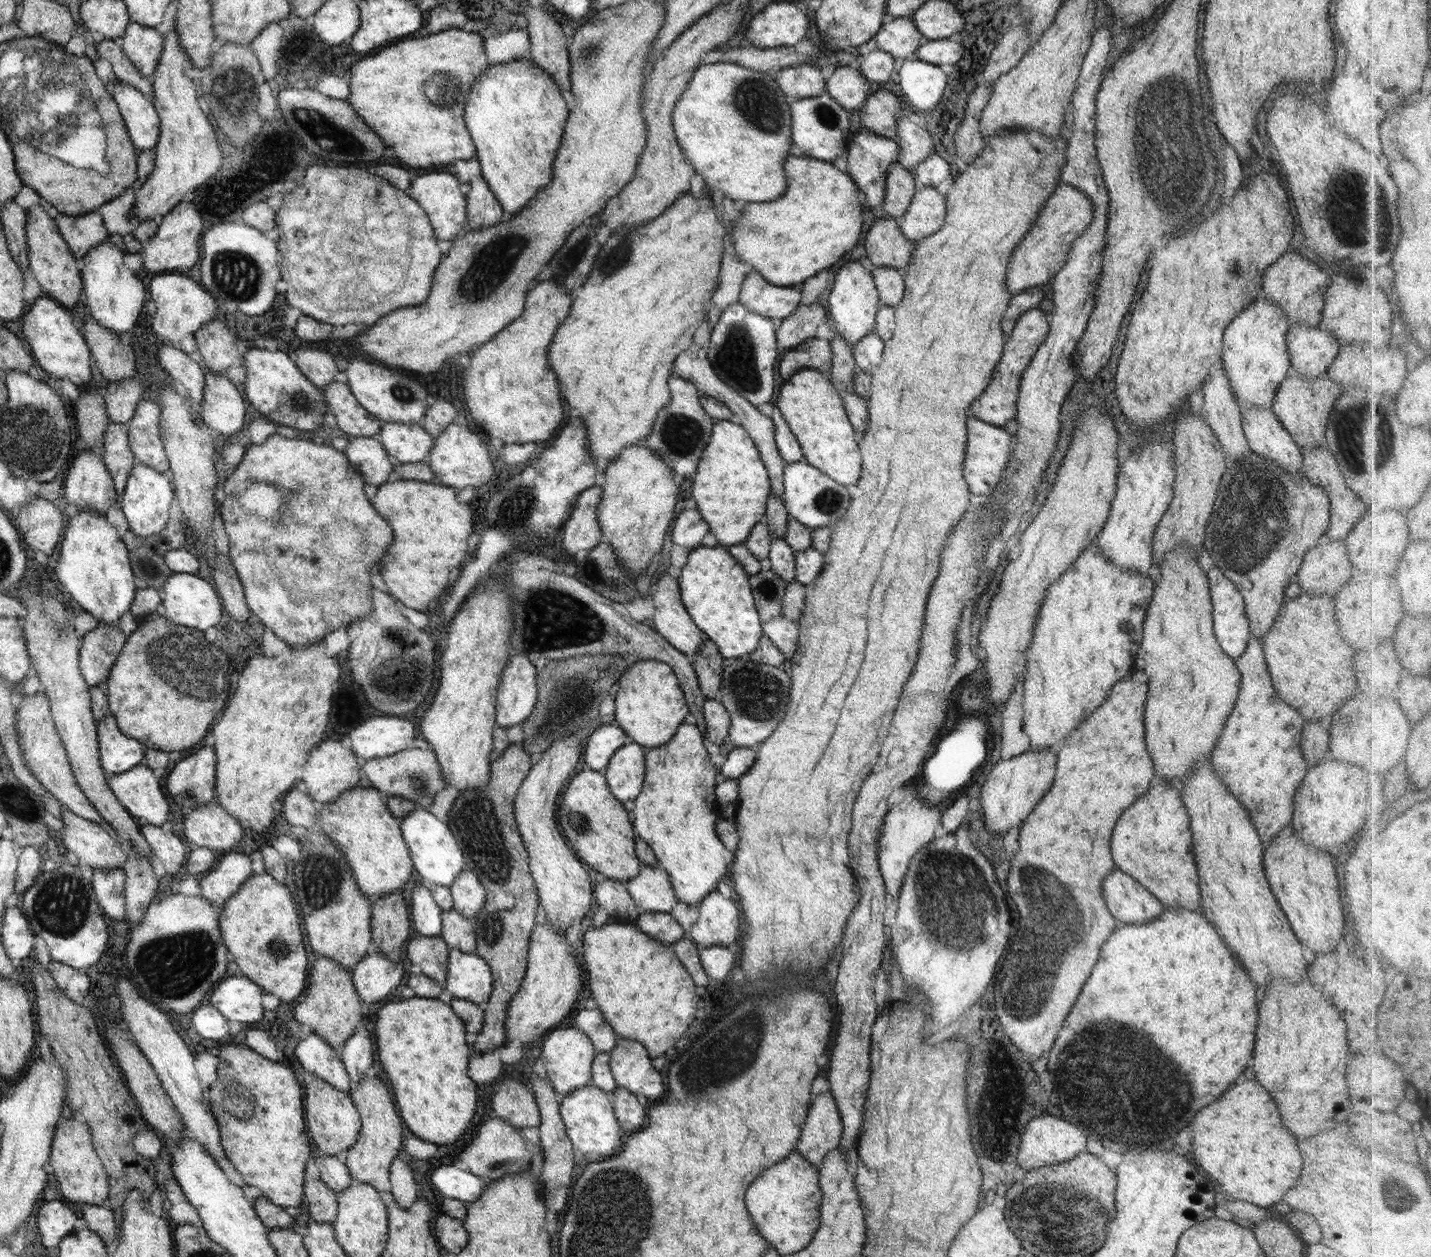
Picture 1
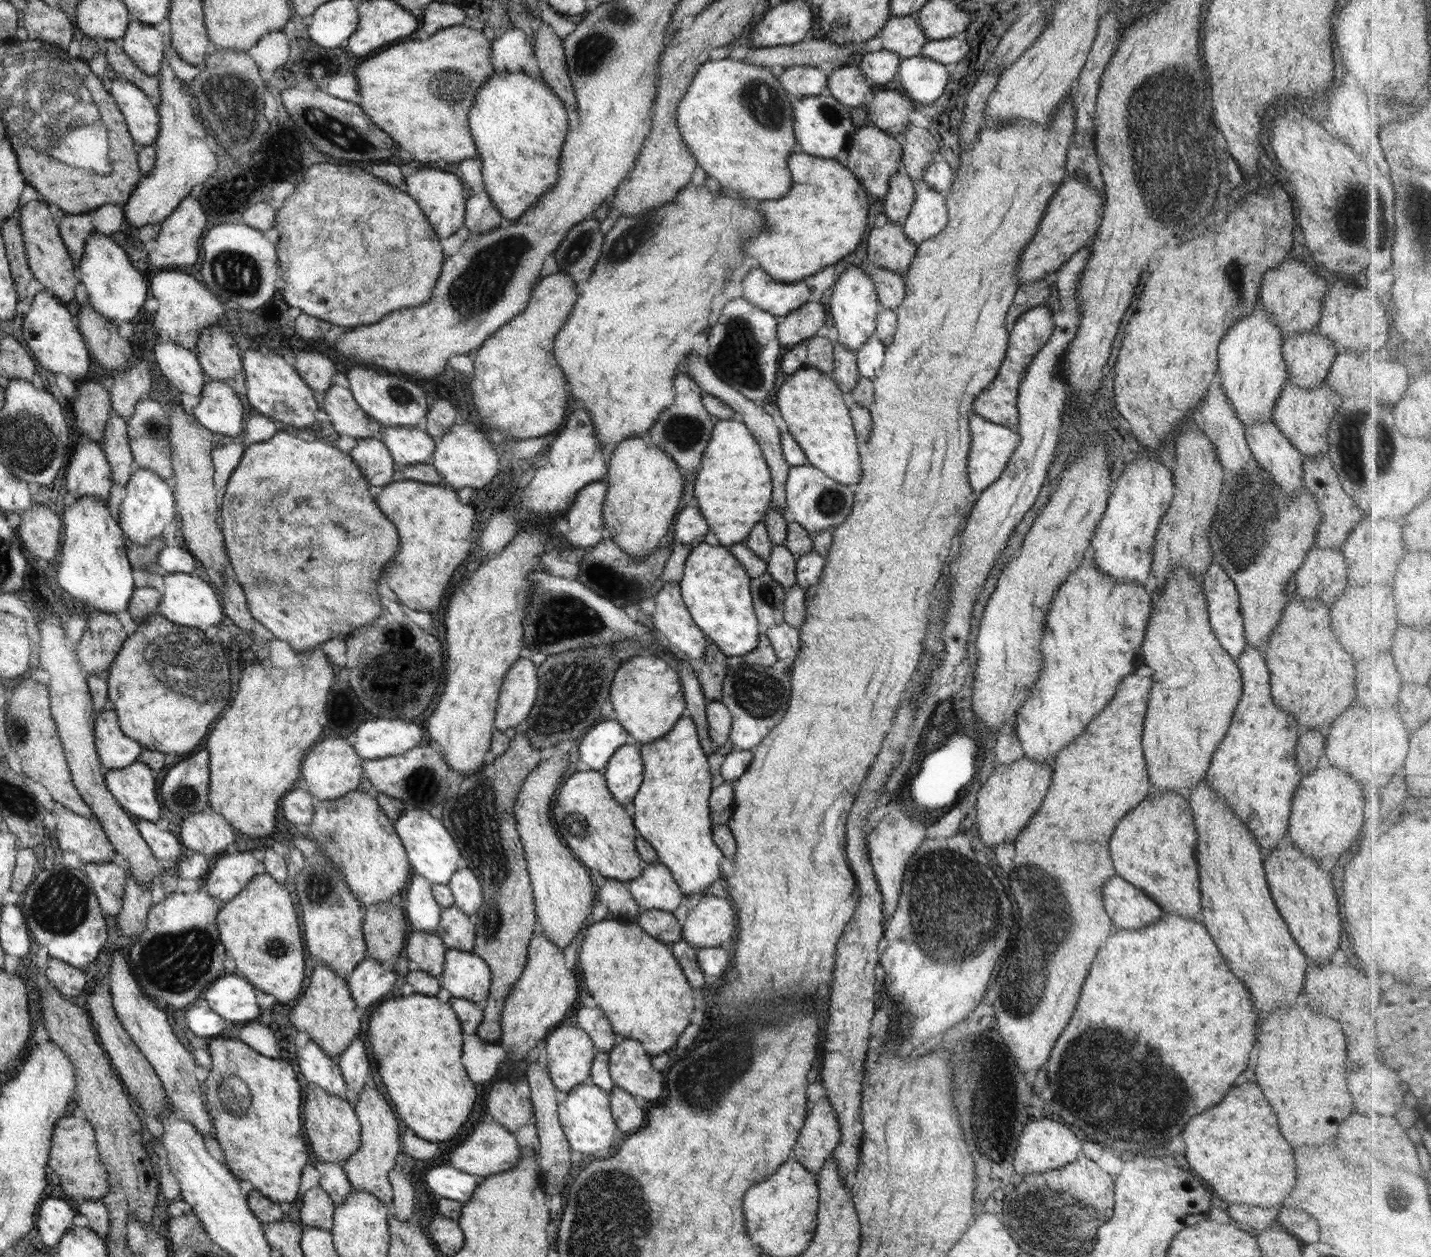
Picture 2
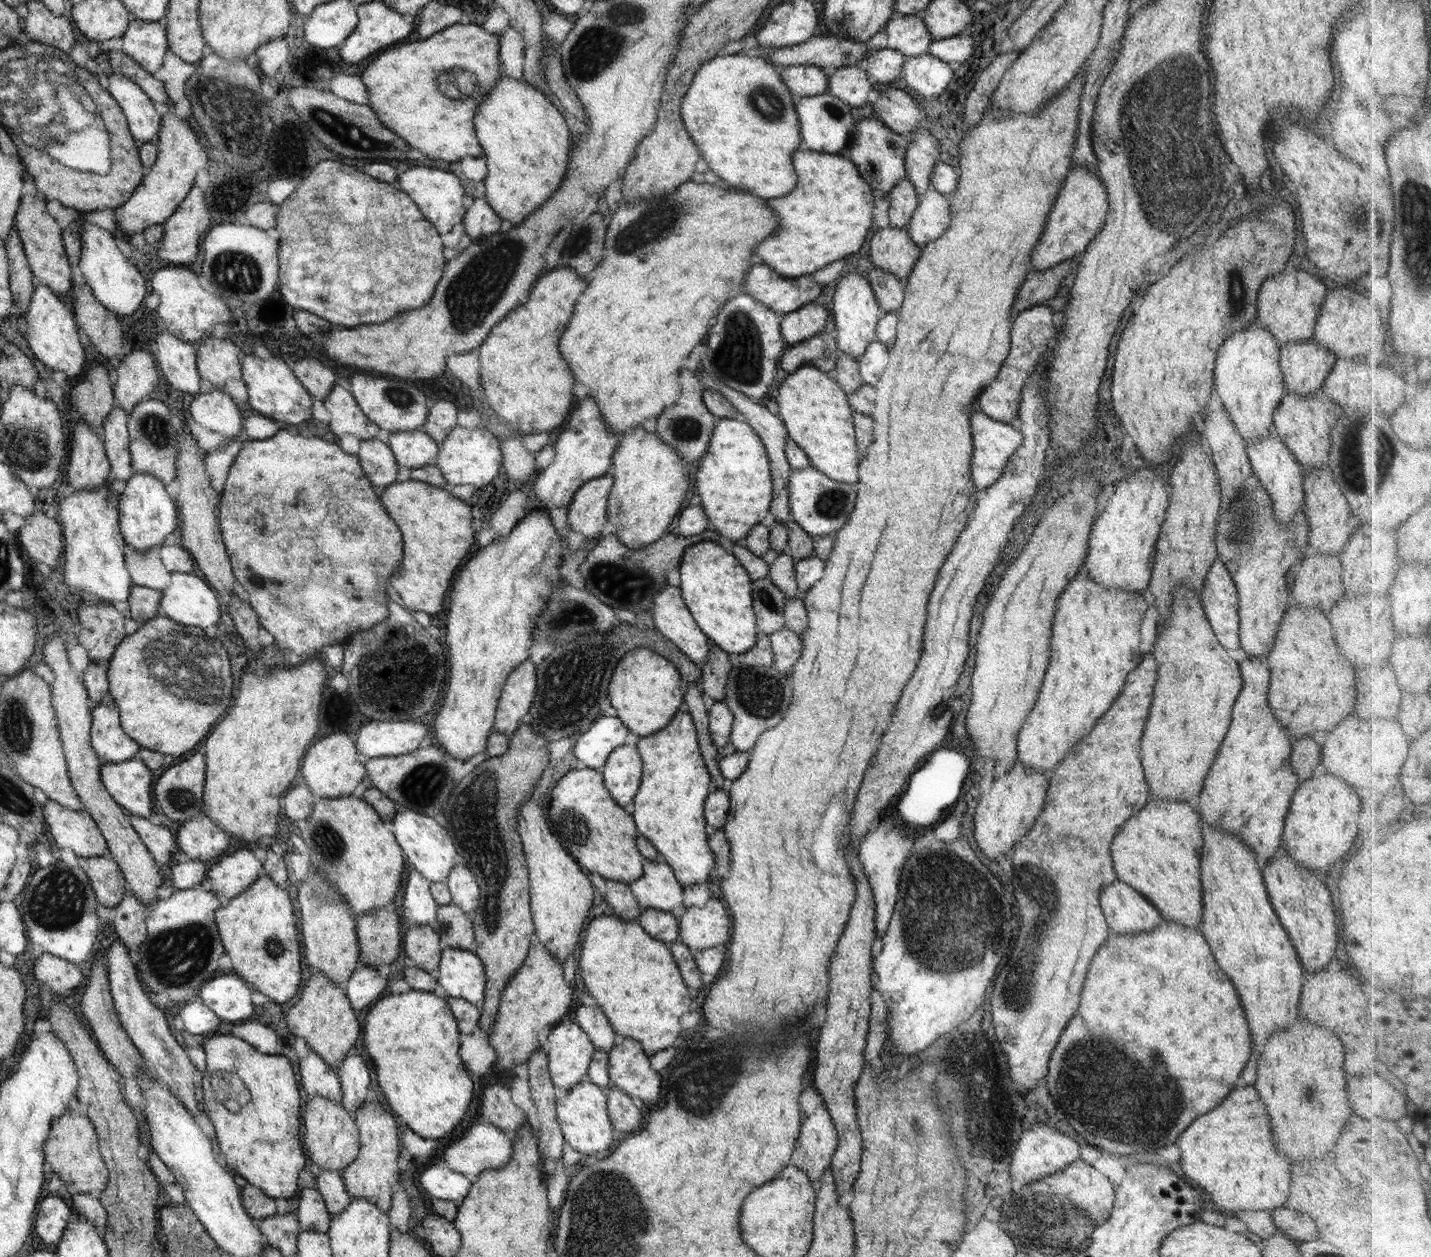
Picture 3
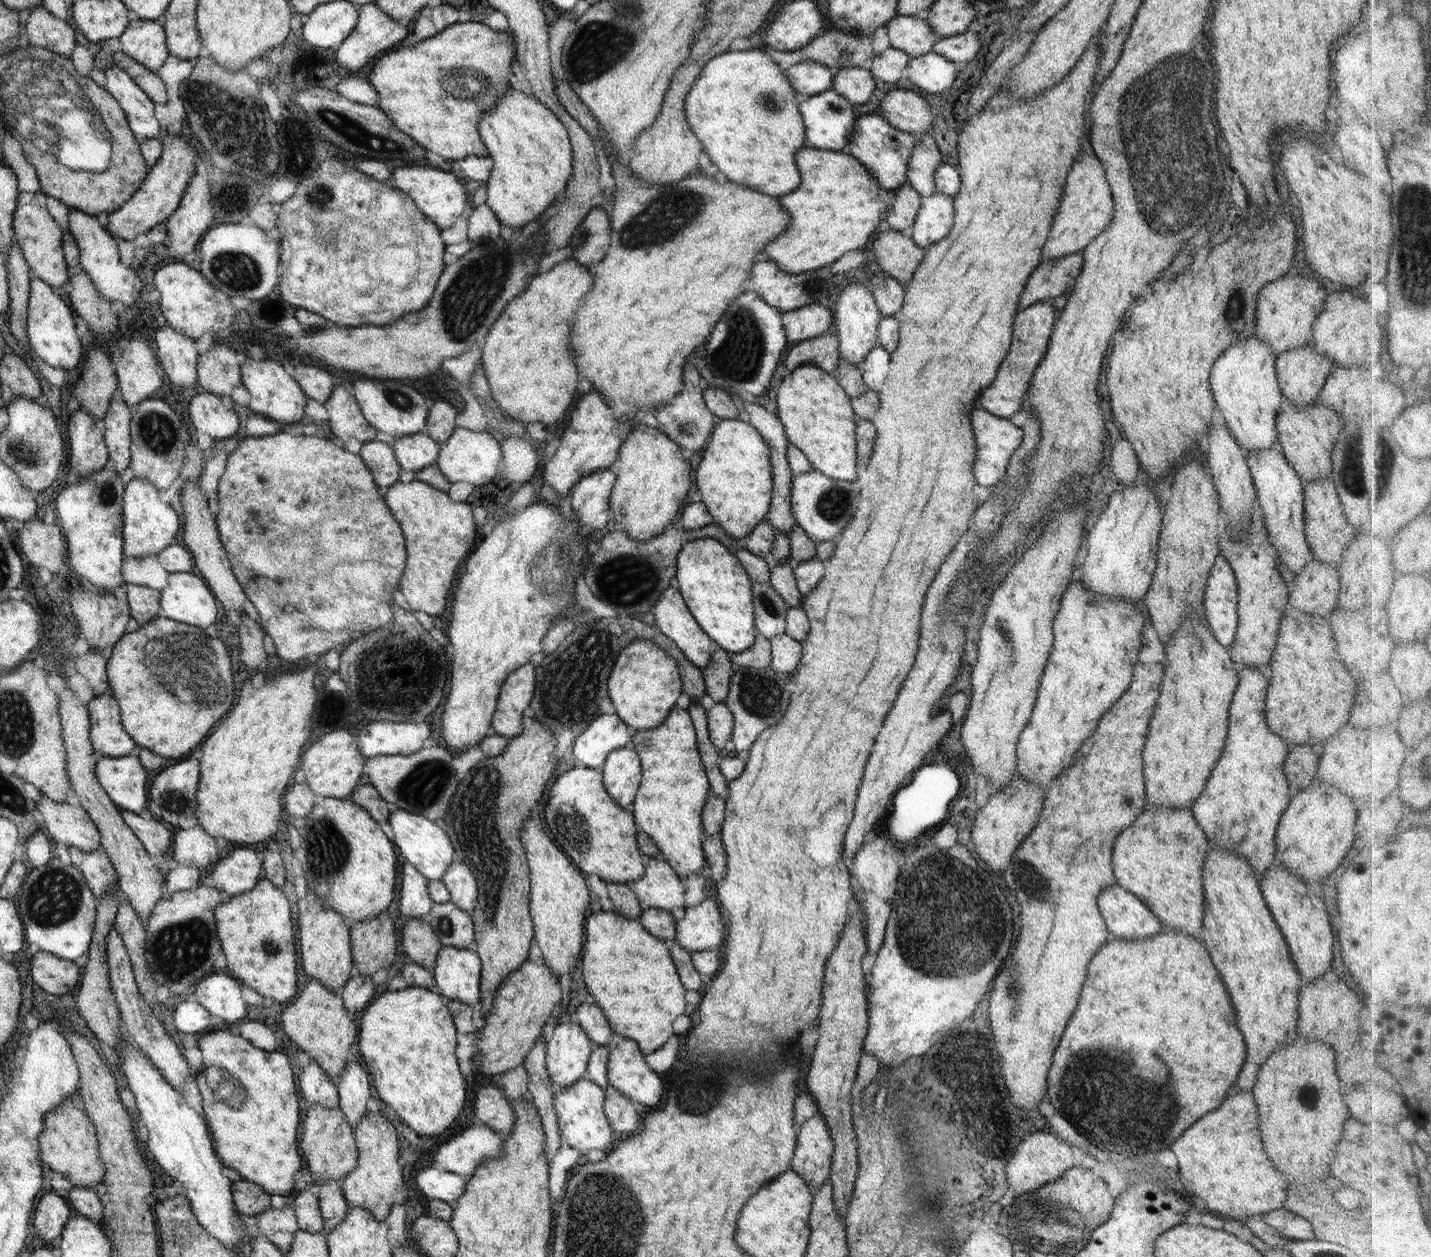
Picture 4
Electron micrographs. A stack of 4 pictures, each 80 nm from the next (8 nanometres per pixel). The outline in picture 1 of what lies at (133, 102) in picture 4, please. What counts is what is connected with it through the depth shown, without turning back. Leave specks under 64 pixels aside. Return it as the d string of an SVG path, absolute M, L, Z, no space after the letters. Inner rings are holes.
M117 81L112 88L112 98L119 102L131 141L141 150L138 154L138 176L144 182L155 168L159 114L154 110L155 104L129 84Z

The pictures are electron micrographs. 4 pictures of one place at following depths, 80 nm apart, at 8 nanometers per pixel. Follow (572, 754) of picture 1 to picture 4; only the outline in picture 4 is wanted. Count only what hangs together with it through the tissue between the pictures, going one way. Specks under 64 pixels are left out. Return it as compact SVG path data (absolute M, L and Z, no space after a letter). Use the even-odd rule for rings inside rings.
M538 813L537 818L529 818L527 822L524 822L525 828L524 832L522 833L522 843L524 850L526 851L527 855L527 862L530 866L530 877L531 877L531 890L530 890L530 913L532 915L532 918L535 918L535 939L536 942L538 942L538 946L540 946L540 950L542 950L542 956L545 960L545 965L552 971L552 974L555 974L558 979L562 976L562 974L566 974L566 972L572 973L575 969L574 966L576 966L576 962L578 962L578 957L580 956L580 952L582 952L583 949L583 941L584 941L584 924L586 920L586 912L588 912L588 904L590 904L590 889L588 888L586 879L585 879L585 873L577 868L577 866L574 864L572 866L572 862L568 860L568 856L550 840L550 837L542 831L542 827L540 826L540 819L538 819Z

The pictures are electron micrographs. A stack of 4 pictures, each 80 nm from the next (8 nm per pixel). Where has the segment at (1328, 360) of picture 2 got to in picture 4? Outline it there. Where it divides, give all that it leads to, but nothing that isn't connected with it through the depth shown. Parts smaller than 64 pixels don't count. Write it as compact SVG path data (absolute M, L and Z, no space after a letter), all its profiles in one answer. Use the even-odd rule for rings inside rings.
M1311 342L1300 348L1293 348L1278 354L1275 358L1275 367L1284 399L1300 410L1318 401L1319 393L1325 385L1326 379L1335 370L1336 365L1331 358L1314 351Z

